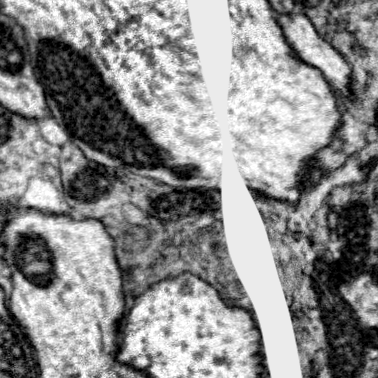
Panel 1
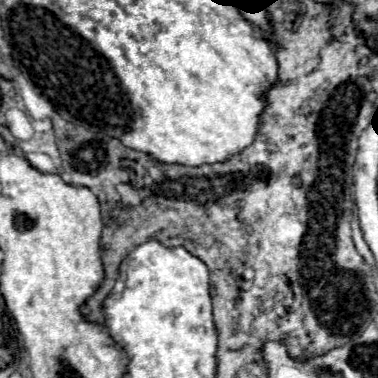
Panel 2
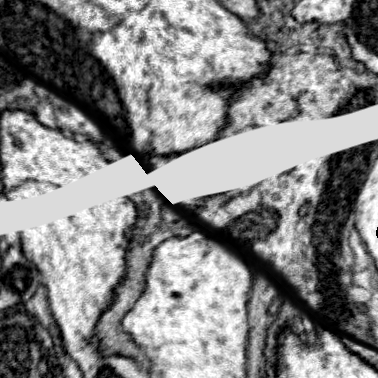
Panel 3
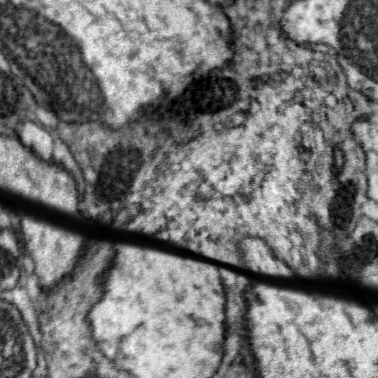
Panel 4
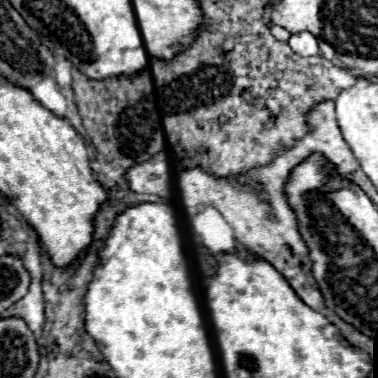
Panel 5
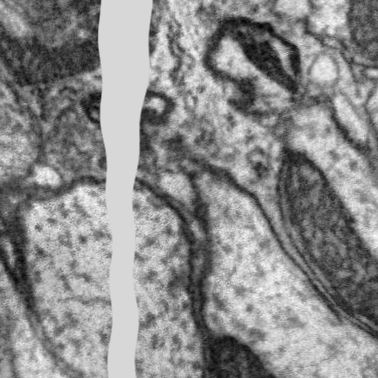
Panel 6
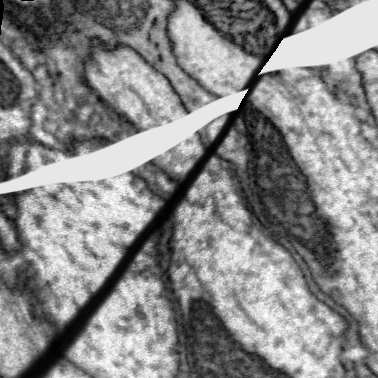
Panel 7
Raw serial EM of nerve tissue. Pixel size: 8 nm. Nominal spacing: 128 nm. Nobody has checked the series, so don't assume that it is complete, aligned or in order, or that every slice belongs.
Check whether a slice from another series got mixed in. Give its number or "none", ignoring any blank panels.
none

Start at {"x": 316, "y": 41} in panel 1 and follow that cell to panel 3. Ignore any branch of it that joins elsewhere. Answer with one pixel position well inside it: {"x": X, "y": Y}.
{"x": 236, "y": 0}

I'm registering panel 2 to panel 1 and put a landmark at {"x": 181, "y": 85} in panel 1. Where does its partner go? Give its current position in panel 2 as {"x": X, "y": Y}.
{"x": 178, "y": 69}

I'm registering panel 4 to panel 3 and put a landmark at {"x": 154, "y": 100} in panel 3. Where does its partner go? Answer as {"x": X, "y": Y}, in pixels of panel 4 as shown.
{"x": 161, "y": 110}

